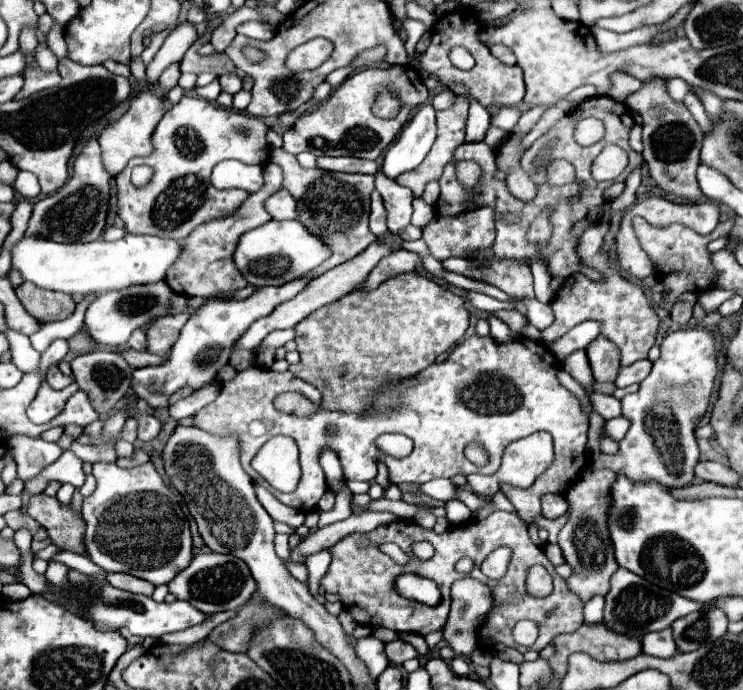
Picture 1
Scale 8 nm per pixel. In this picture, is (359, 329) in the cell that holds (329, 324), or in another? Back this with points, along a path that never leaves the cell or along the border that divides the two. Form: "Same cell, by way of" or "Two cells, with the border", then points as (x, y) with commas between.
Same cell, by way of (342, 317)

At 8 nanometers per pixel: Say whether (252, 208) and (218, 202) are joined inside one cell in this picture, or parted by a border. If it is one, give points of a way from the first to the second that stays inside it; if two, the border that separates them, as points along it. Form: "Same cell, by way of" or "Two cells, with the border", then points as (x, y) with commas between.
Two cells, with the border (192, 232), (192, 230), (195, 230), (204, 222), (219, 219), (219, 217), (225, 215), (231, 215), (232, 212), (235, 212), (247, 200), (249, 193)

